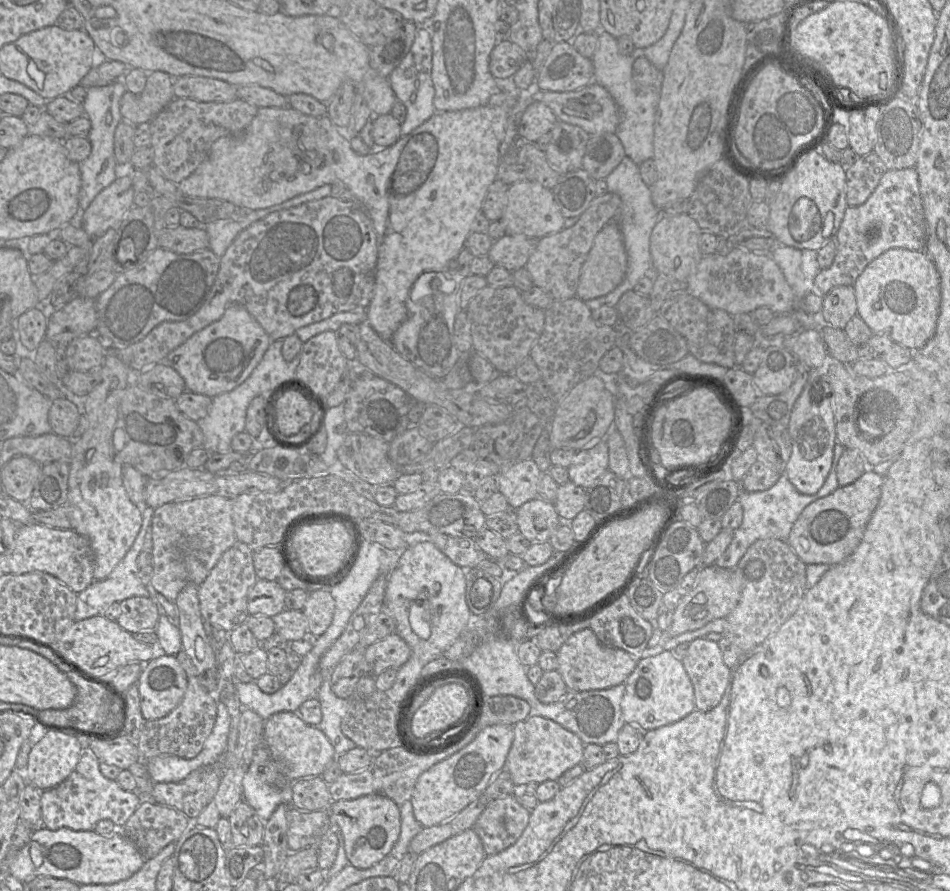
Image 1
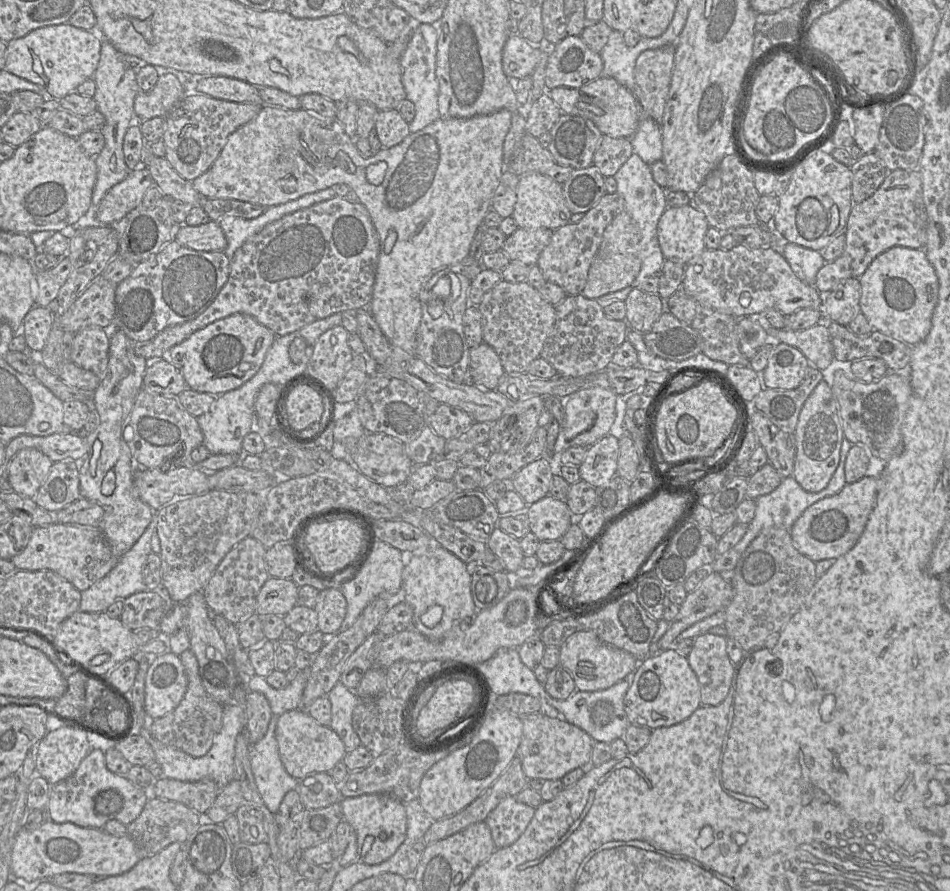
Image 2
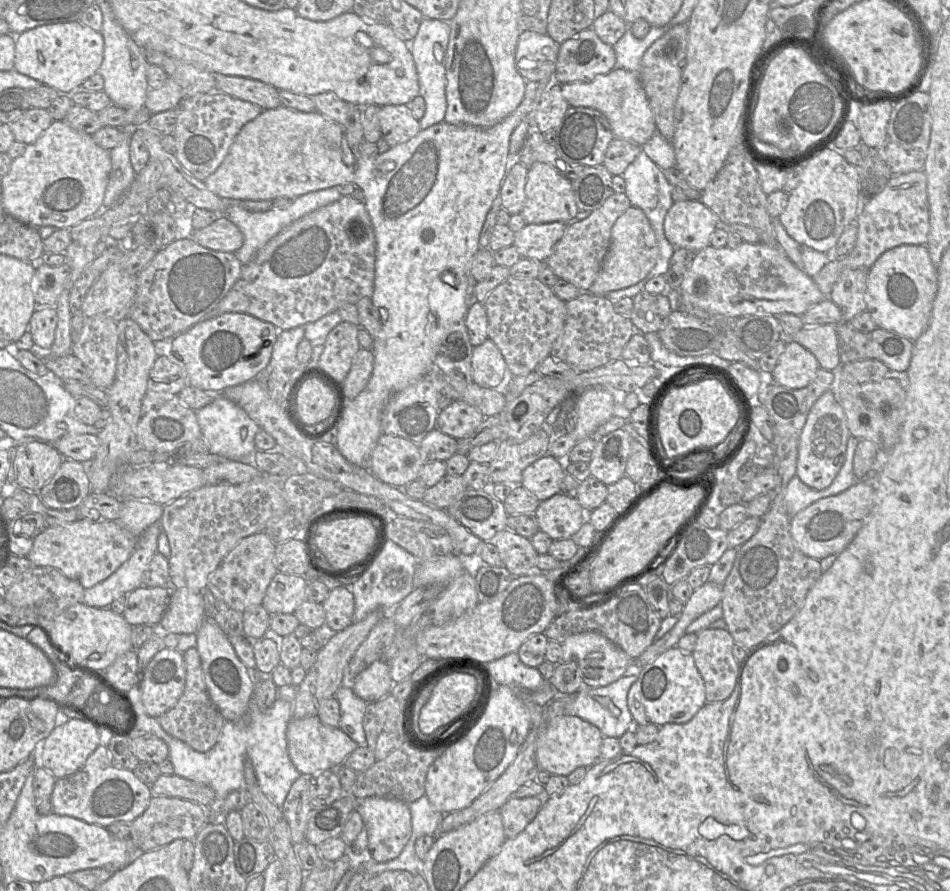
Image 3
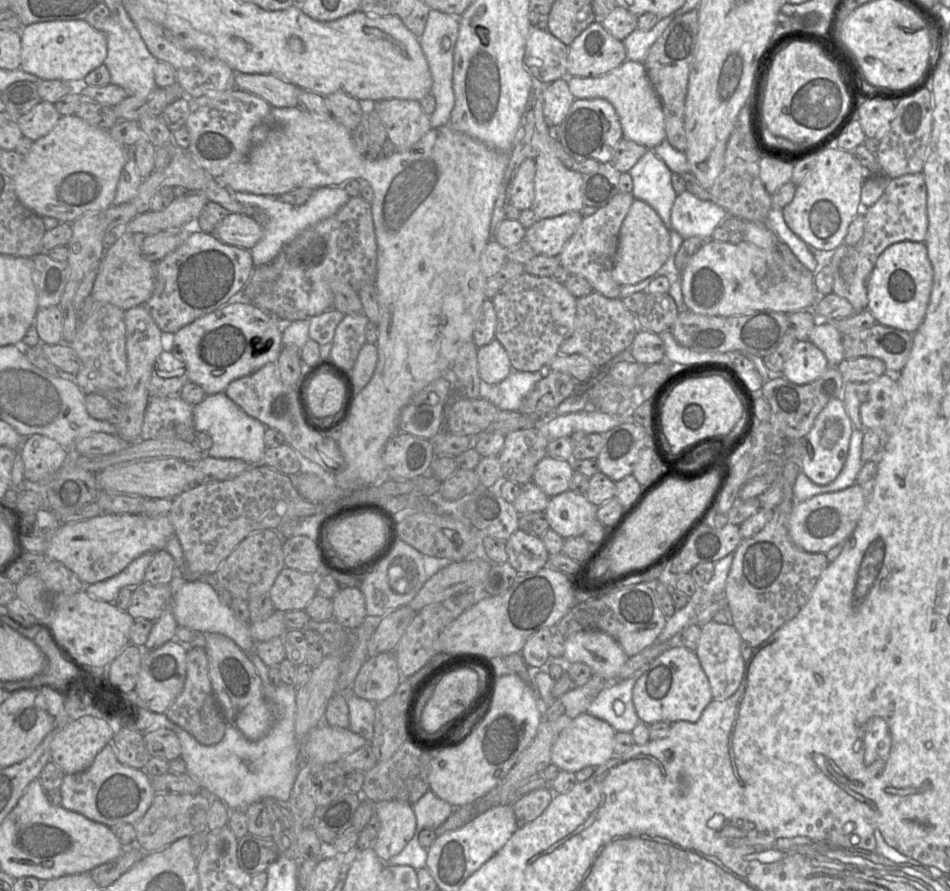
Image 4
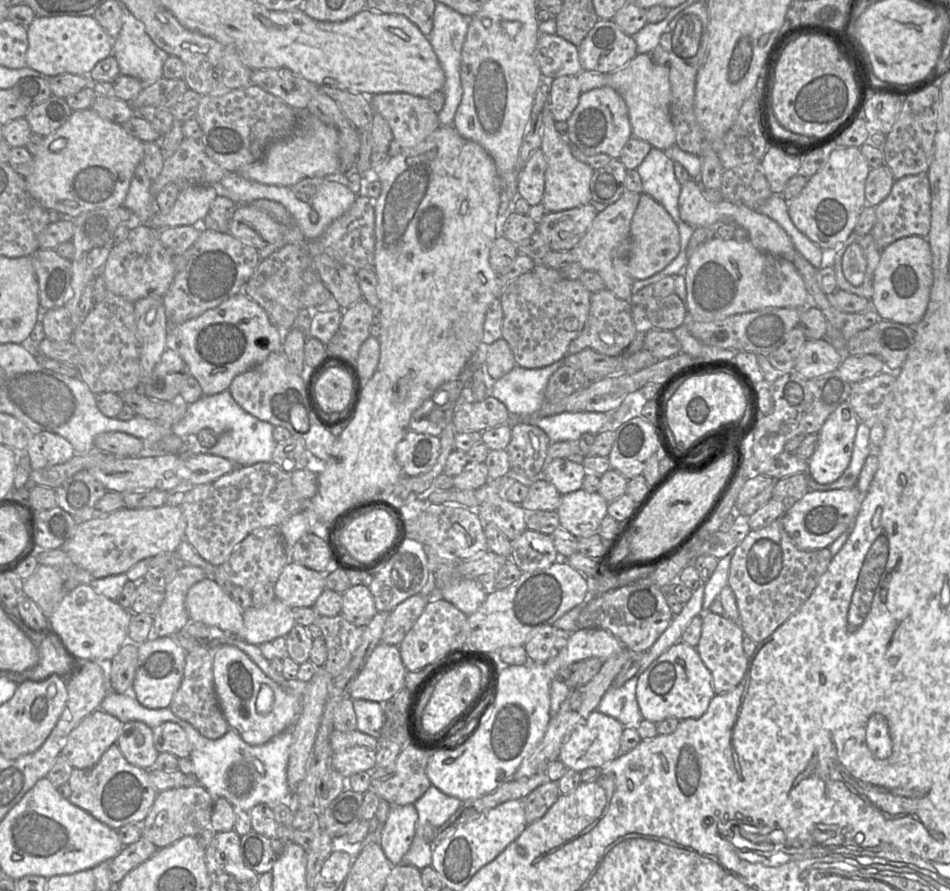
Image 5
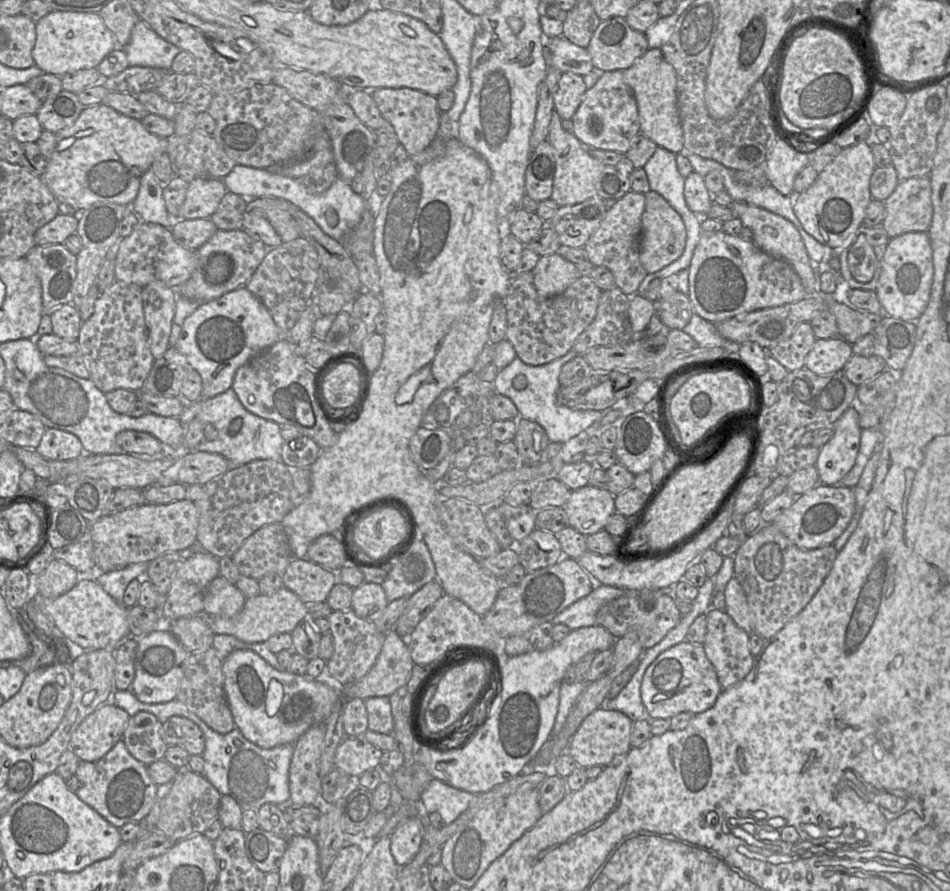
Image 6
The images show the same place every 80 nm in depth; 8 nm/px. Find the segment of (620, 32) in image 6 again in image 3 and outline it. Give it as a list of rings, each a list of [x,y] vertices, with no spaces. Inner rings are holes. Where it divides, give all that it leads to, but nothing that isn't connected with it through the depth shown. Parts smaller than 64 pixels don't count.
[[[590,27],[560,44],[553,81],[559,84],[590,82],[615,67],[613,47],[602,42]]]

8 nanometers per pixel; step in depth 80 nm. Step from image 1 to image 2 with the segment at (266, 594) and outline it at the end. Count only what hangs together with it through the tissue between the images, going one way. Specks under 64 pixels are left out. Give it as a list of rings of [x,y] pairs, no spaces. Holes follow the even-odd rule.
[[[270,577],[257,595],[255,613],[285,616],[297,605],[298,589],[291,579]]]

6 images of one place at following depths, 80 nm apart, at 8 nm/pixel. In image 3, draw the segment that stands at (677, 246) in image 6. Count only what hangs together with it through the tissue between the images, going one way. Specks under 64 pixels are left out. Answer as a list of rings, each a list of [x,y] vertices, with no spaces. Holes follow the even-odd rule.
[[[631,206],[615,221],[611,229],[609,250],[587,292],[595,296],[606,296],[611,291],[634,286],[653,269],[658,257],[657,240],[648,218],[640,208]]]

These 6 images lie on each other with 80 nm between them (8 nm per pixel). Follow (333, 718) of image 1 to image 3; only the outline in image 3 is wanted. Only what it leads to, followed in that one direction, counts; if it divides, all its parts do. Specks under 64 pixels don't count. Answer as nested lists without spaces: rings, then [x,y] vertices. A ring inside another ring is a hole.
[[[343,684],[334,696],[340,705],[339,728],[358,746],[367,745],[363,718],[367,703],[355,695],[349,684]]]

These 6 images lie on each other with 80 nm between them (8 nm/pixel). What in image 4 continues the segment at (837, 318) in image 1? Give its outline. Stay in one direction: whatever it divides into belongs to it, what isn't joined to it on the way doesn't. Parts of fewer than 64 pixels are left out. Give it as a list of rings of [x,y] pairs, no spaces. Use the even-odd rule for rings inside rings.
[[[842,245],[833,252],[830,262],[834,276],[833,293],[847,299],[856,312],[867,309],[867,284],[874,263],[867,257],[861,255],[856,247]]]

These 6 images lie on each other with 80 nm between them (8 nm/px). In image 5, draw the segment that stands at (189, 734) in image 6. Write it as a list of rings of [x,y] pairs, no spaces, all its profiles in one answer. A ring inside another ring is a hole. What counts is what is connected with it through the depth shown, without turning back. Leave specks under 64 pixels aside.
[[[164,722],[153,729],[153,742],[158,753],[171,753],[189,758],[191,745],[185,731],[174,722]]]

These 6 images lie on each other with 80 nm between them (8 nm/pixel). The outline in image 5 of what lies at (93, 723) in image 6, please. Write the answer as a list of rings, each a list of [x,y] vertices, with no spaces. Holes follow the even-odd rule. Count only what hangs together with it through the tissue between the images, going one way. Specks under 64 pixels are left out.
[[[98,708],[71,731],[61,753],[73,768],[90,768],[116,743],[123,725],[118,718]]]

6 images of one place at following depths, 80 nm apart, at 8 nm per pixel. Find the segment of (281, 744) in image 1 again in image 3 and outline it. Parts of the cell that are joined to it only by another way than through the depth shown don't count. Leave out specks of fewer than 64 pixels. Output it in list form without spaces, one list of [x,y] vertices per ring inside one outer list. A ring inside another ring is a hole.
[[[317,716],[292,718],[287,726],[286,738],[289,757],[300,774],[319,774],[341,765],[358,747],[345,732],[338,727],[323,724]]]

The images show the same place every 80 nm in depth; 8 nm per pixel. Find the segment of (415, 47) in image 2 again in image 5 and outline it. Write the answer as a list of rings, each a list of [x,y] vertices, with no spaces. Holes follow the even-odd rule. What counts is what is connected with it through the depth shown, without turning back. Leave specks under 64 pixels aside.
[[[436,3],[433,28],[431,33],[426,36],[445,74],[445,84],[441,90],[445,94],[445,103],[442,110],[438,113],[440,126],[452,126],[456,110],[462,99],[463,90],[460,81],[460,62],[462,47],[468,31],[469,18],[443,3]]]

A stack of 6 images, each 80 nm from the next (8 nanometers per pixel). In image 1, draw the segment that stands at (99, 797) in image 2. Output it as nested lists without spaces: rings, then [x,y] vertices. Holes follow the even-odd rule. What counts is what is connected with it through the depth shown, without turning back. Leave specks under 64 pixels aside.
[[[84,750],[71,774],[59,785],[43,791],[41,796],[42,825],[49,830],[69,828],[74,831],[93,830],[100,820],[109,819],[123,826],[142,801],[138,792],[126,791],[116,780],[104,777],[100,762],[89,750]]]

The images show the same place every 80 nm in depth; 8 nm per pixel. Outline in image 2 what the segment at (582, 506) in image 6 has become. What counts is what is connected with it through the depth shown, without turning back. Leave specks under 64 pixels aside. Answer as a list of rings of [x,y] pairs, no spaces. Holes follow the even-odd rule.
[[[546,496],[530,504],[526,515],[530,532],[541,542],[560,540],[573,523],[573,515],[565,501]]]

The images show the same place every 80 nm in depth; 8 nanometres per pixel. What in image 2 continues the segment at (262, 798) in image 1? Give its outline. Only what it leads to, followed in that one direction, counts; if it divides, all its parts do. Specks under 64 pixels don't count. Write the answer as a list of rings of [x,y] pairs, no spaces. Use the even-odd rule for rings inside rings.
[[[272,714],[266,733],[259,742],[250,746],[255,783],[264,804],[274,814],[284,796],[301,781],[289,775],[282,764],[275,736],[278,717]]]

